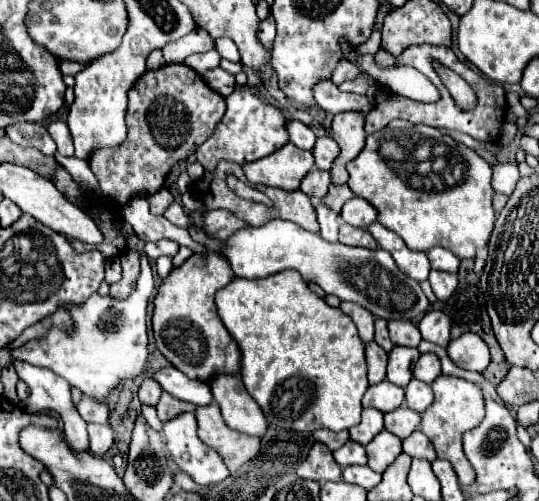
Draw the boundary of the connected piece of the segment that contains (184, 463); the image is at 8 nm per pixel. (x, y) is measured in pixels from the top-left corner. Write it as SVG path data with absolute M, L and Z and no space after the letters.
M183 414L165 422L163 438L175 464L197 484L219 484L229 476L227 468L223 468L223 460L219 460L219 454L197 438L193 414Z

